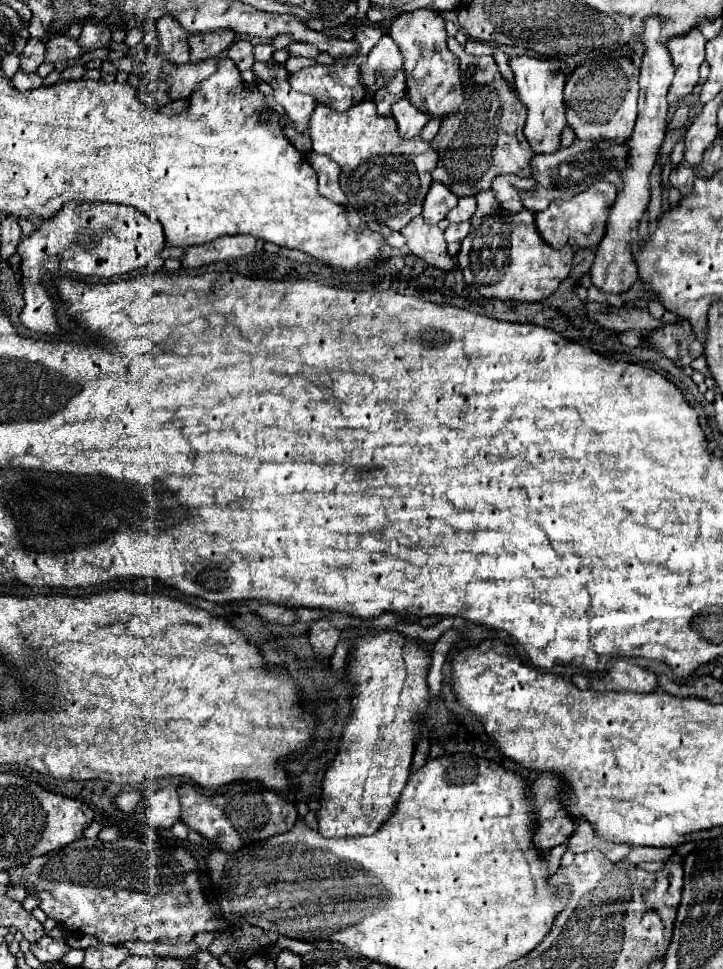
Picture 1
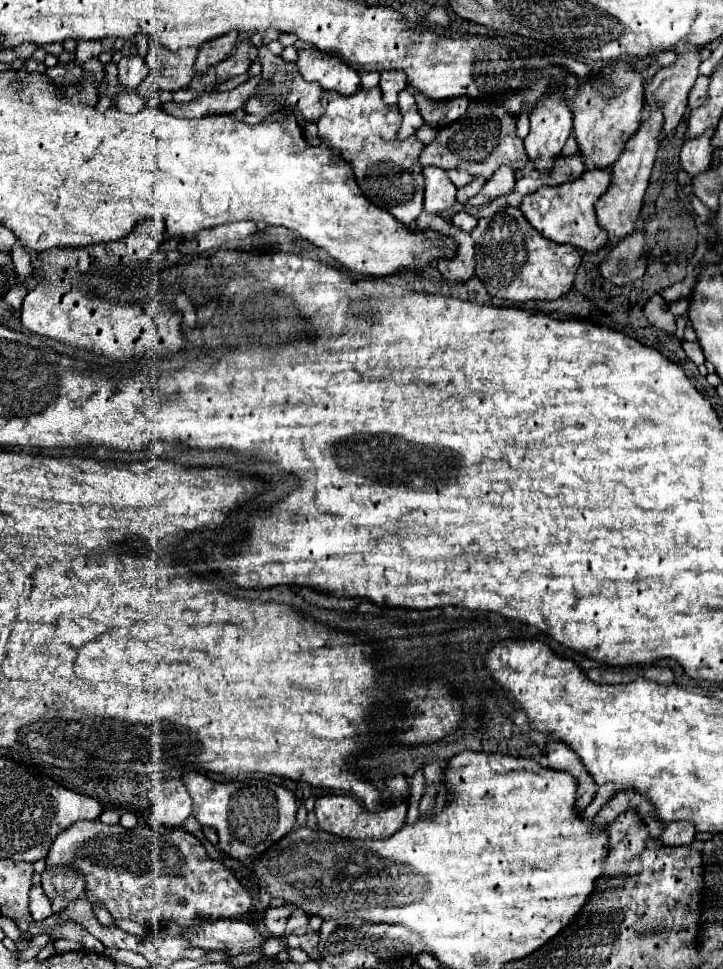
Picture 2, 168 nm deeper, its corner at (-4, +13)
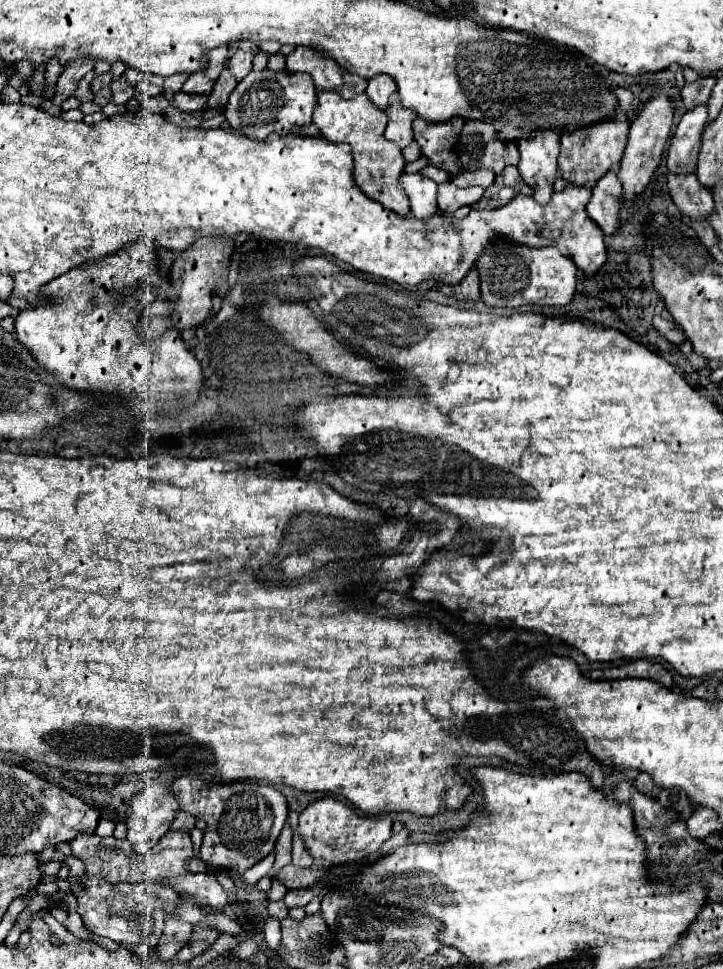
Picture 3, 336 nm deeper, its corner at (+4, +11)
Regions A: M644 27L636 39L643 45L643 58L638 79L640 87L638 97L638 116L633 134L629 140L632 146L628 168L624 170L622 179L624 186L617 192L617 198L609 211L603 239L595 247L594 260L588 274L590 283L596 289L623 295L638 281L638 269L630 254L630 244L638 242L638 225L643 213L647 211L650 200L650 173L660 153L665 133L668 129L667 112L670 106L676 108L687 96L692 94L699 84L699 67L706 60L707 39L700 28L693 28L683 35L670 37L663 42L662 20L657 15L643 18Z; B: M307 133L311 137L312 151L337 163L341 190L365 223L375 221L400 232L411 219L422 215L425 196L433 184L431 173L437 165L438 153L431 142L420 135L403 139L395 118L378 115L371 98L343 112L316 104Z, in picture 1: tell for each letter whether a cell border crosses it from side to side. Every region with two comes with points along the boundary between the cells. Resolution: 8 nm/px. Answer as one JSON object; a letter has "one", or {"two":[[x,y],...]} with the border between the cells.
{"A":{"two":[[665,43],[674,65],[674,75],[667,89],[667,101],[670,105]]},"B":"one"}

